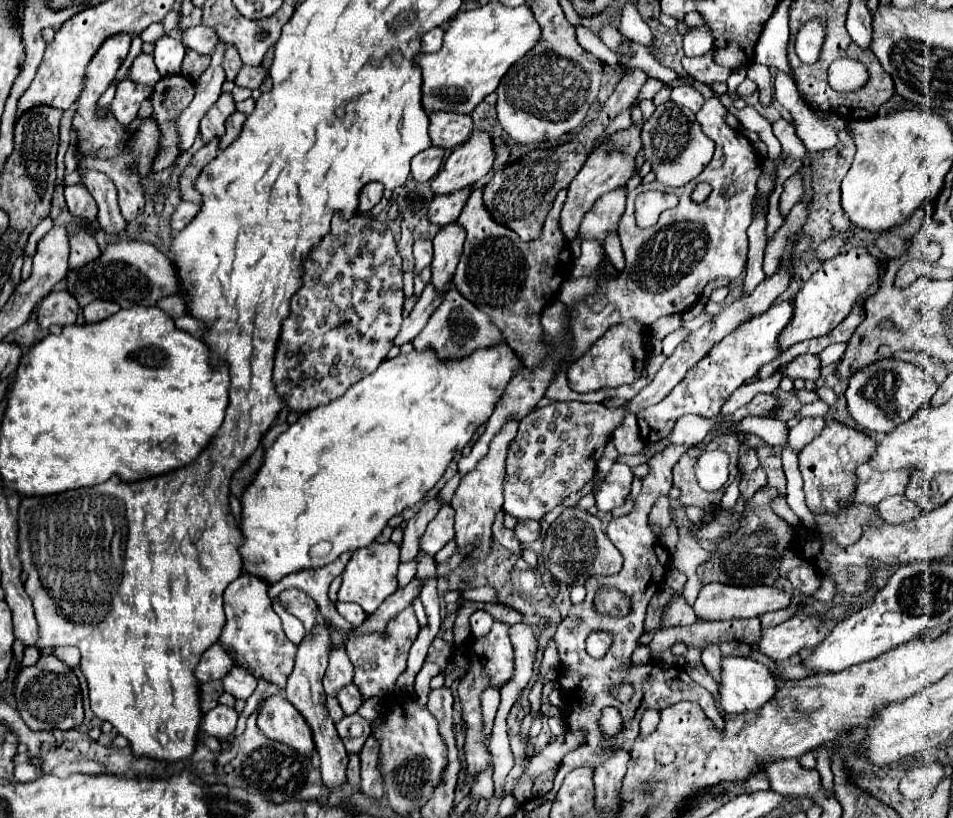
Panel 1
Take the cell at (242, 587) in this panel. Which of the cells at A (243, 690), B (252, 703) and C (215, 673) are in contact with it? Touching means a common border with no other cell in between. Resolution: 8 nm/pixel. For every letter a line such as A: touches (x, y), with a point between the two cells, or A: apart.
A: touches (248, 671)
B: touches (266, 681)
C: touches (226, 653)

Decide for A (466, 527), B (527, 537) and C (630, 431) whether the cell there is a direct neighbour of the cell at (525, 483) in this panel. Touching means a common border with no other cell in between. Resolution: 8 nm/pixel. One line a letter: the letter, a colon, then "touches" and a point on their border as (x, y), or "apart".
A: touches (505, 464)
B: touches (530, 519)
C: touches (620, 424)

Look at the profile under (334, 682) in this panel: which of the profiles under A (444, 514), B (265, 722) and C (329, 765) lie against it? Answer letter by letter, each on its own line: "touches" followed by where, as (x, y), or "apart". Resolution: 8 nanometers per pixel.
A: apart
B: apart
C: touches (325, 671)

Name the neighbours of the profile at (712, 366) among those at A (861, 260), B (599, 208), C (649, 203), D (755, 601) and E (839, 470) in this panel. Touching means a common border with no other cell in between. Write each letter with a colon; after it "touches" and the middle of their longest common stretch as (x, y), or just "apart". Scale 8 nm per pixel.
A: touches (784, 327)
B: apart
C: apart
D: apart
E: apart

